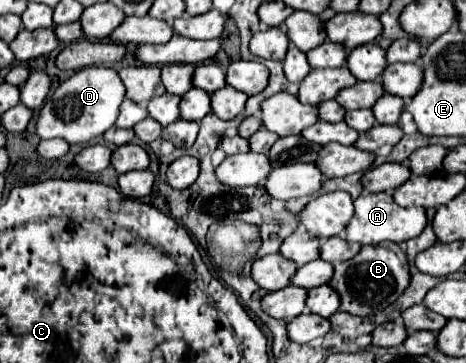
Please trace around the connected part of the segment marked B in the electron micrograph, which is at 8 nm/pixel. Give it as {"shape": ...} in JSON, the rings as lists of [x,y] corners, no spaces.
{"shape":[[[379,243],[379,247],[361,247],[361,251],[343,263],[335,263],[331,283],[327,283],[339,293],[339,303],[345,313],[357,317],[373,317],[383,311],[389,303],[395,303],[397,297],[409,285],[409,263],[405,251],[397,243]]]}

